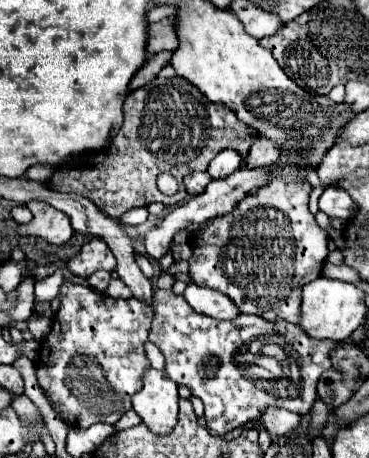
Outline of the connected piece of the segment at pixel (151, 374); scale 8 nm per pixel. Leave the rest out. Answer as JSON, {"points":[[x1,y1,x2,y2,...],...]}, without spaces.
{"points":[[145,370,143,388,133,396,133,410,141,416,143,424,155,434,169,434,177,424,177,384,167,378,165,370]]}

